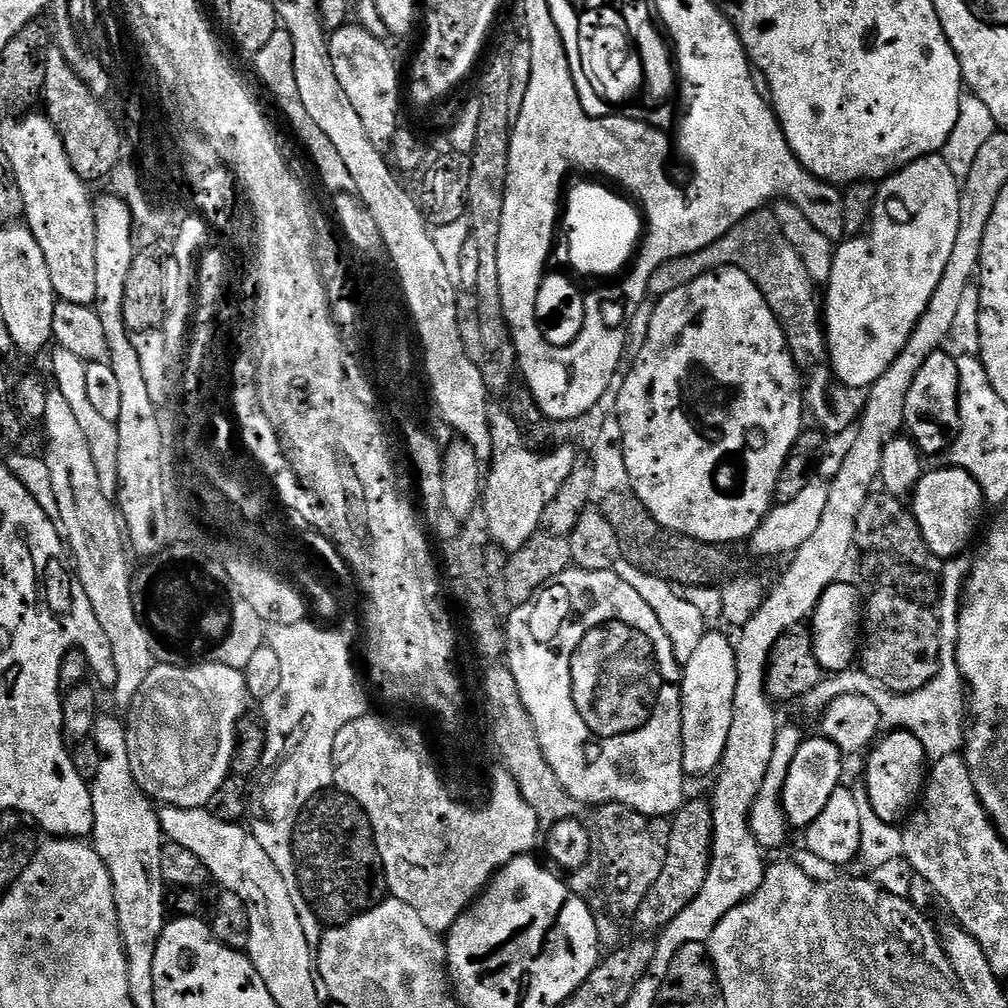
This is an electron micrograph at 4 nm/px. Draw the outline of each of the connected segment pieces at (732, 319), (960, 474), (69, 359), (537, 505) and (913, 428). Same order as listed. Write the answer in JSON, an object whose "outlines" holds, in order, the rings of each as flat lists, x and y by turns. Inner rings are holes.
{"outlines":[[[722,268,711,272,674,294,666,294,655,301,656,309,650,318,650,330,637,362,625,378,621,396,618,398,617,412,618,440,624,452,624,467,628,471,631,491,636,491,639,507,645,508,650,515,669,532,679,532,691,540,702,544,729,546,735,540,747,541,758,530,764,517,774,507,774,497,778,478,784,469,784,463,792,453,792,447,802,435,806,420,806,396,802,391,802,372,784,337,784,330,776,321,764,296,754,286,752,279,737,268]],[[953,466,945,467,925,471,910,500,910,510,922,530,928,551,937,559,952,558,967,546,986,508,985,493,970,473]],[[56,346,52,349,54,349,52,352,52,376,56,379,55,387,62,394,62,398,66,398,82,434,86,436,86,442,90,446,90,458,94,458,94,470,98,470,98,486,102,486,102,494,108,501,115,501,119,490,119,438,116,424,106,422,106,418,93,399,90,389,90,368,86,361,78,358,78,354,70,354,70,350,65,348]],[[493,407,488,414,488,429,492,435,490,467,493,480,502,484,510,494,509,496,497,494,492,500,484,496,482,503,486,508,489,534,496,532,496,537,491,539,491,543,505,553,511,554,522,550,522,546,526,546,526,542,530,542,530,538,540,532,542,510,546,510,554,494,562,490,562,482,570,478,572,469,578,463,578,457,572,448,553,447,543,454,529,448,521,439,519,431,512,432,512,428,514,429,512,417,503,407,500,408],[516,524,520,524,520,536,516,536],[512,536,516,536,516,540,512,540]],[[937,350,922,362,914,382,904,399,904,428,925,457,947,453,950,447,948,431,959,425,960,374,957,357]]]}

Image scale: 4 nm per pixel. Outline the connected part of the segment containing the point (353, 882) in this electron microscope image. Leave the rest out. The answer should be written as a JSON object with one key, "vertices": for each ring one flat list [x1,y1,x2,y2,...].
{"vertices":[[324,794,313,800,296,819,296,828,292,831,292,862,296,866,298,891,304,895,304,900,320,919,321,925,339,926,347,924,361,912,376,907,381,895,380,888,382,892,382,869,368,817,347,799,335,800,328,795,332,794]]}

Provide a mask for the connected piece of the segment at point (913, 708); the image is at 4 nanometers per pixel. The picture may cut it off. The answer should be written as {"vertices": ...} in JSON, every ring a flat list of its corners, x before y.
{"vertices":[[944,658,936,677,925,687,906,695,882,688,865,669,851,668,833,673,820,681,818,686,804,696,802,707,810,714,821,715,834,699,846,695,864,696,878,710,879,728,883,733,912,732,922,742,925,757,935,762,947,756,957,755,963,749,966,739,966,685,960,668,951,659]]}

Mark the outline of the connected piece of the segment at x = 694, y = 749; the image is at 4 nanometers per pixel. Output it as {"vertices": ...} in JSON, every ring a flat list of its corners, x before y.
{"vertices":[[708,630,704,633,690,662,683,665,684,681,680,684,680,702,688,700,688,708,680,705,682,722,682,762,689,777,715,773,726,750,726,738,730,738,730,722,734,718,734,690,738,686,736,649,733,641,720,632]]}

